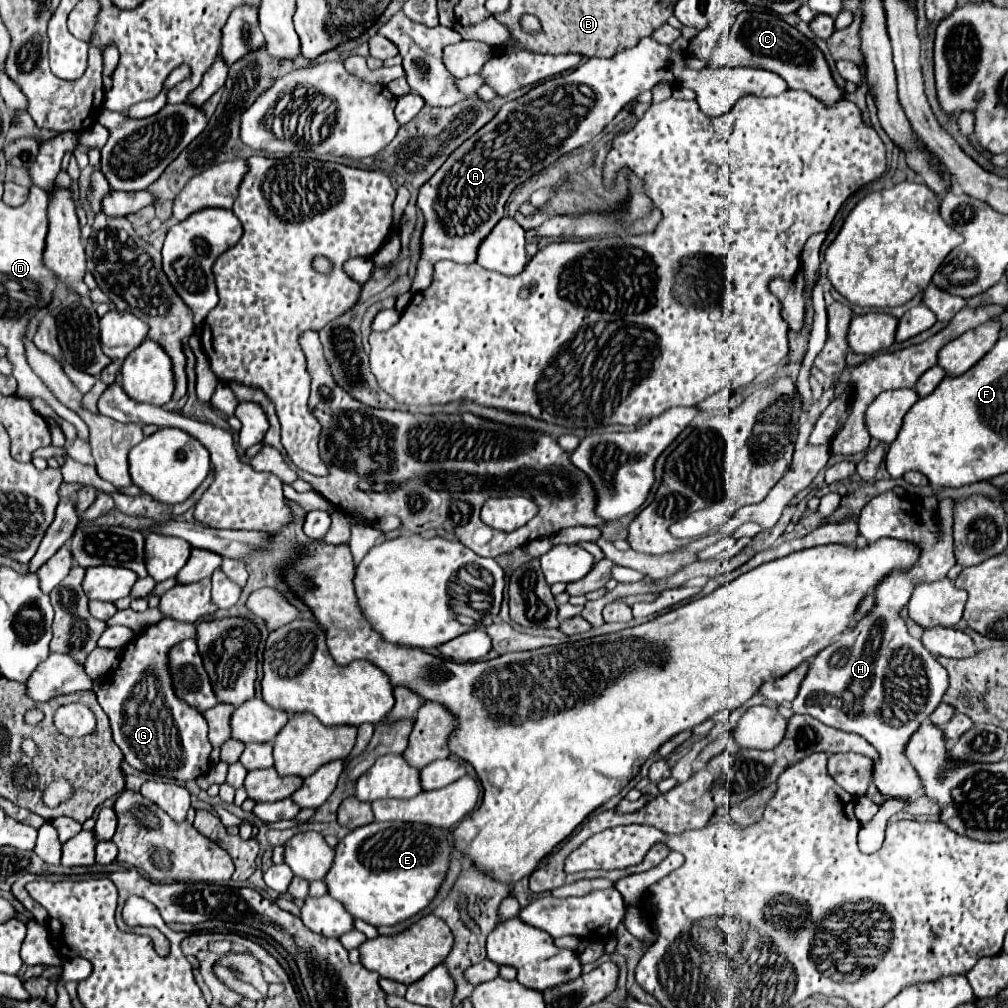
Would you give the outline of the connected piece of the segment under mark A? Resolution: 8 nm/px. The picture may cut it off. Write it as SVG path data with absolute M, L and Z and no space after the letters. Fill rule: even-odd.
M652 36L642 38L634 48L622 50L612 58L588 58L576 70L534 86L522 98L506 102L486 126L458 146L420 188L418 208L424 214L424 230L410 292L414 294L430 286L432 268L438 260L454 260L458 264L474 262L478 242L482 242L504 216L504 204L518 184L556 162L562 154L588 144L628 102L662 82L694 90L696 102L710 118L729 112L742 94L778 96L788 90L784 78L762 68L724 66L692 70L686 66L684 52L660 44Z

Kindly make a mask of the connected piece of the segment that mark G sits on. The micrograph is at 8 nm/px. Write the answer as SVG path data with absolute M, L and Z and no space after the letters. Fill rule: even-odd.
M160 620L158 624L148 626L124 648L118 668L94 690L98 704L110 718L112 738L122 750L124 760L136 770L168 776L178 782L204 776L210 770L212 752L204 716L174 698L170 674L166 670L166 650L178 640L194 636L194 626L182 626L182 622Z

